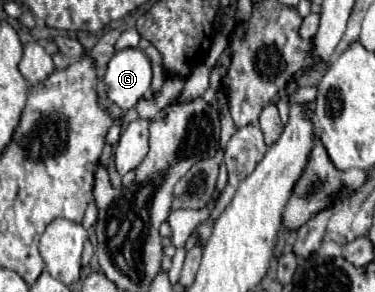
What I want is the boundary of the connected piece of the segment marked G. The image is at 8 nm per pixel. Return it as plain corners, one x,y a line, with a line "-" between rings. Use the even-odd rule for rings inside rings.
139,48
119,50
109,60
103,82
109,100
123,110
129,110
149,90
151,60

